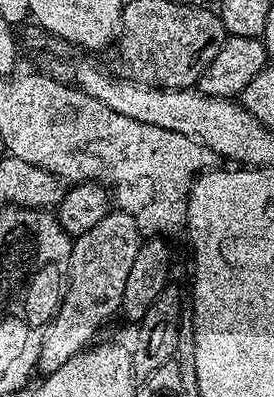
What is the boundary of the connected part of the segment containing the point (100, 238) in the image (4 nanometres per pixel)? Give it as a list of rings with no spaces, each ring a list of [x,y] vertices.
[[[112,211],[96,227],[84,231],[84,235],[73,238],[74,246],[70,256],[70,276],[66,286],[66,292],[62,295],[62,302],[56,311],[56,315],[50,321],[49,327],[42,340],[42,355],[40,358],[41,368],[53,371],[64,367],[72,355],[81,353],[95,340],[98,328],[109,319],[113,313],[117,314],[122,307],[124,299],[124,286],[128,280],[128,271],[132,271],[132,262],[136,259],[136,251],[140,244],[140,234],[136,219],[132,215],[121,211]]]

